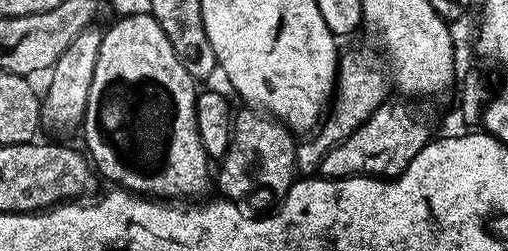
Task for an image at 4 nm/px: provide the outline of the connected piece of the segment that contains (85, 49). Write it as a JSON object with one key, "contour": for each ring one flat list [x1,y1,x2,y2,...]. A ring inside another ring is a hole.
{"contour":[[91,26,80,30,75,40,68,45,68,50,60,54,54,67,49,69,50,81,46,84,46,96,41,97,41,127,50,132,66,132,69,128,77,129,86,117,88,106,88,90,92,90,92,74,96,74,96,58,100,54,100,42,103,29]]}

